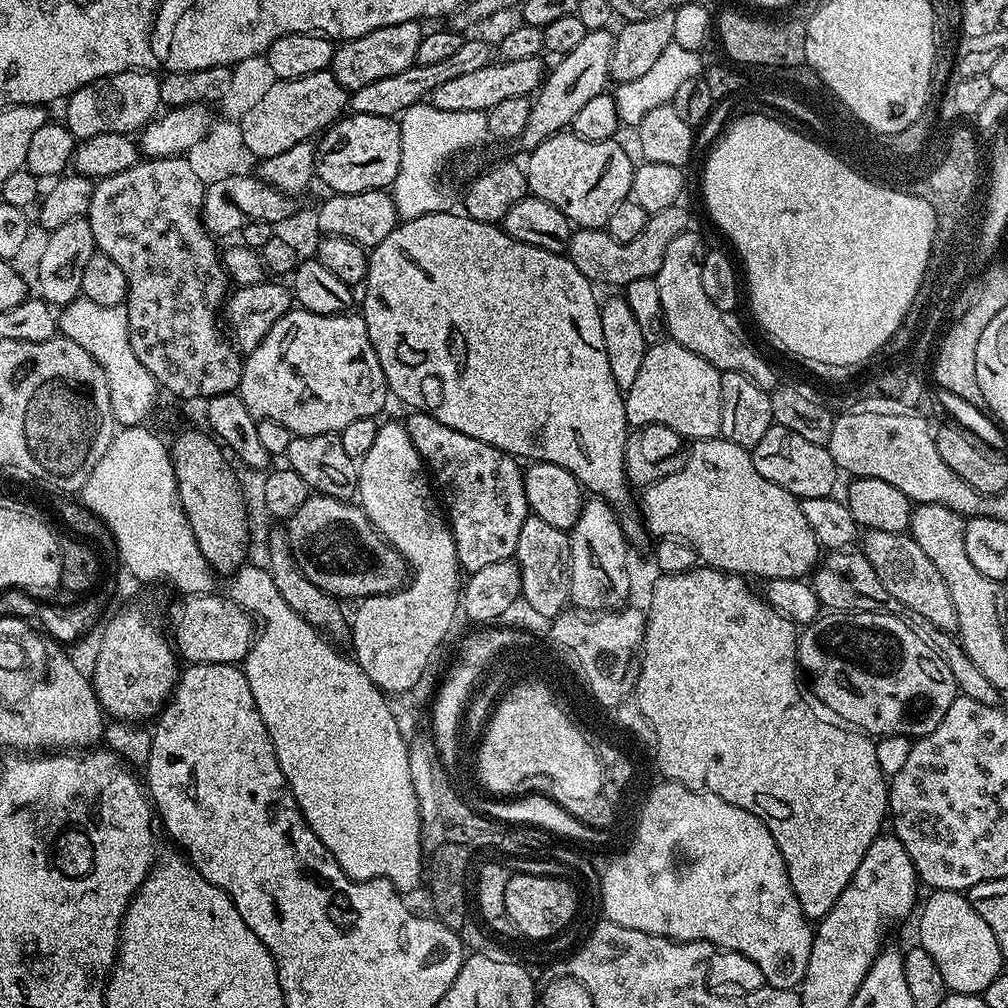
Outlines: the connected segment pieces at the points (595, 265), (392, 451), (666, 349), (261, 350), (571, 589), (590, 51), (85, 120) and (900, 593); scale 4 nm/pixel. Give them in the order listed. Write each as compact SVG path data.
M683 203L666 206L666 210L651 213L646 222L646 230L638 234L630 242L617 242L610 238L606 230L598 228L577 227L568 240L566 255L578 266L578 270L589 280L601 280L604 284L620 284L627 286L630 282L638 282L638 278L655 278L658 270L662 270L662 261L666 258L666 250L670 242L678 238L678 234L689 231L688 212Z
M381 423L376 429L374 446L370 446L370 454L366 454L363 460L359 461L358 467L360 469L360 482L358 485L358 503L360 507L364 509L364 513L370 518L370 522L379 530L380 535L384 537L384 540L389 546L394 550L398 550L398 554L402 554L409 565L414 566L414 571L411 573L410 583L401 588L400 591L391 593L387 598L364 598L355 605L355 608L357 607L356 613L353 616L351 613L350 616L350 637L352 636L352 649L350 649L350 652L357 666L366 674L366 678L370 678L370 682L374 682L381 692L385 694L397 694L410 690L414 686L414 682L417 682L418 678L422 677L423 672L433 663L434 659L432 659L432 655L439 650L440 643L447 638L448 631L451 630L456 616L458 620L458 609L462 604L462 569L458 562L458 554L454 546L452 529L448 527L445 513L442 511L441 501L434 491L433 481L426 471L425 462L418 454L414 442L410 442L410 434L403 423Z
M665 338L648 349L642 358L642 367L634 386L626 390L624 405L629 425L636 430L644 430L647 424L657 424L669 428L680 436L689 436L689 441L710 440L720 436L720 378L721 371L706 358L686 350L686 346Z
M299 306L293 307L291 312L287 312L282 319L274 322L272 329L262 338L262 342L252 352L247 353L244 360L244 369L240 372L240 387L238 395L242 402L246 402L246 410L257 420L269 420L270 422L282 422L286 430L290 430L293 436L309 436L310 434L322 434L323 432L339 432L350 422L358 422L358 418L379 417L379 412L383 410L384 403L390 400L386 374L382 374L382 362L378 362L378 354L370 342L370 334L366 330L366 322L363 315L345 314L342 316L327 316L326 314L314 314Z
M585 499L578 522L574 522L568 532L568 594L571 603L588 614L613 611L627 601L624 599L628 596L628 564L624 555L630 551L630 545L624 537L621 517L616 517L616 512L607 500Z
M608 28L602 30L594 30L586 34L586 38L582 38L579 46L574 46L574 50L563 53L559 57L560 60L556 65L551 65L550 71L547 73L546 79L540 85L532 100L532 113L530 114L530 122L526 122L526 130L522 130L518 144L524 147L524 150L537 148L542 142L546 142L546 138L556 135L557 132L563 132L569 127L574 118L574 114L578 114L578 110L582 110L585 102L590 102L590 98L598 98L598 94L602 94L609 87L610 77L610 54L614 50L614 36Z
M152 70L110 74L82 86L67 97L64 106L63 123L77 141L94 138L94 134L136 134L161 111L160 76Z
M866 530L860 538L860 551L878 574L879 581L898 602L902 602L910 610L917 611L934 623L943 632L957 633L957 611L954 610L953 599L950 598L949 587L942 579L942 574L934 567L934 562L922 551L922 546L914 542L909 533L884 530Z

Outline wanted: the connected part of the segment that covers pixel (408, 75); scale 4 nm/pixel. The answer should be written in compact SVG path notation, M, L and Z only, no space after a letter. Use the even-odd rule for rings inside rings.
M465 38L457 52L442 62L429 64L412 64L398 74L390 74L390 78L378 78L378 82L370 82L367 86L355 89L348 97L348 108L358 114L374 114L375 116L399 117L410 106L427 101L438 86L450 82L450 78L458 78L461 74L470 74L474 70L482 70L482 66L493 63L494 48L484 40Z

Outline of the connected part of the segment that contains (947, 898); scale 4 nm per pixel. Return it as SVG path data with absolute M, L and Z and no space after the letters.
M933 891L932 896L919 909L920 912L920 940L919 947L926 950L926 954L930 954L930 958L934 958L935 964L938 966L942 978L946 982L949 993L962 992L965 994L983 994L986 986L990 986L990 982L994 982L1005 967L1006 961L1000 956L998 950L998 938L994 938L994 930L990 930L990 926L986 926L985 920L978 915L978 910L974 910L974 906L970 906L967 895L958 892L938 892Z

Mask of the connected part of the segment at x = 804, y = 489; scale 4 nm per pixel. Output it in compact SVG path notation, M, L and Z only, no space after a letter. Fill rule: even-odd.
M773 423L766 434L762 434L762 442L751 450L754 470L766 478L766 482L774 482L774 486L782 486L791 496L802 501L806 498L822 498L831 496L837 490L836 476L838 469L834 458L827 447L809 442L802 434L794 434L794 430L786 430L786 426Z

